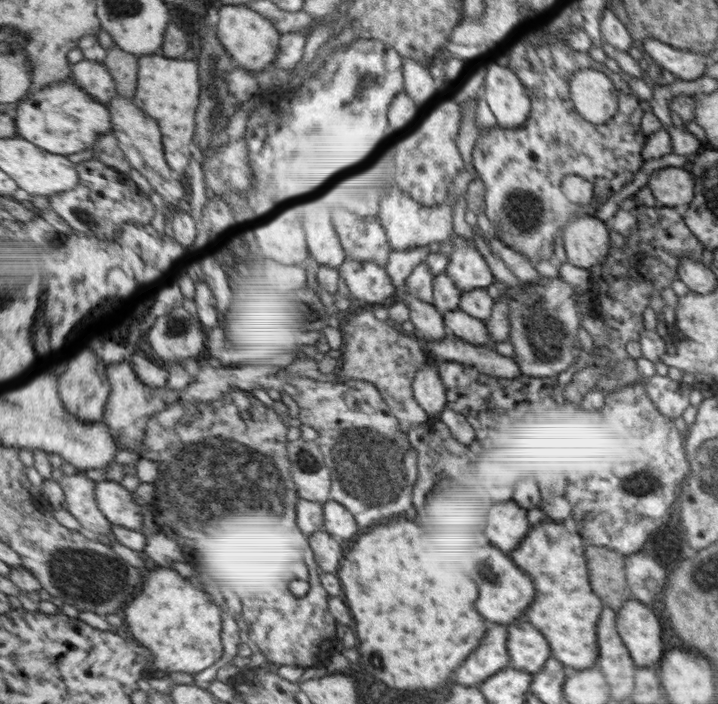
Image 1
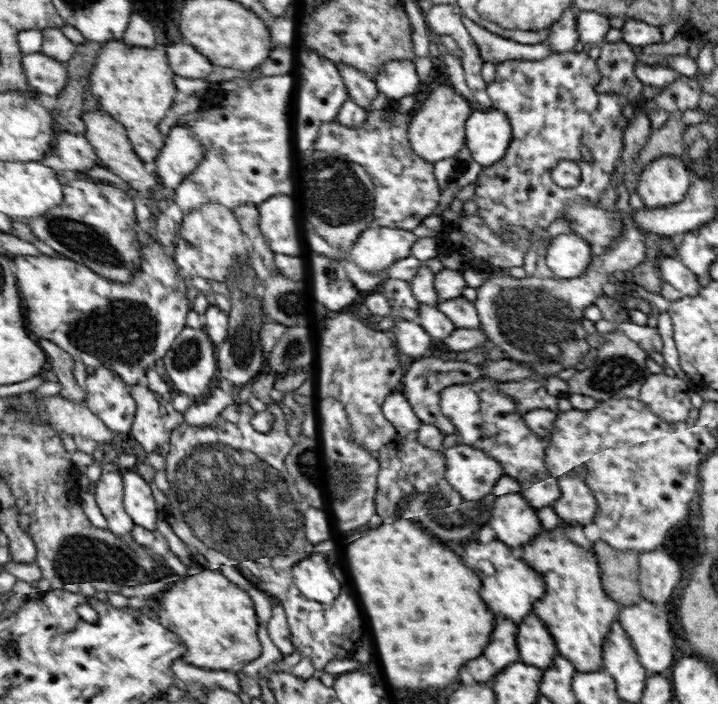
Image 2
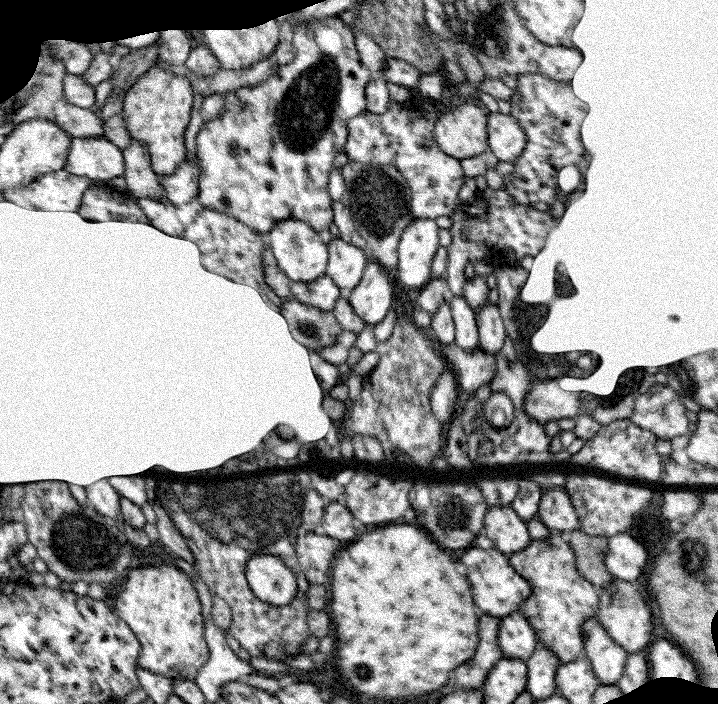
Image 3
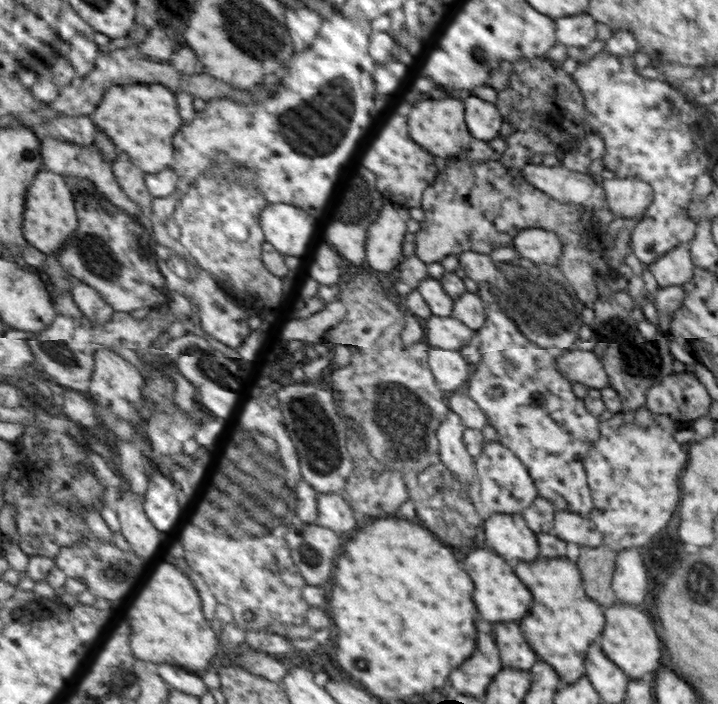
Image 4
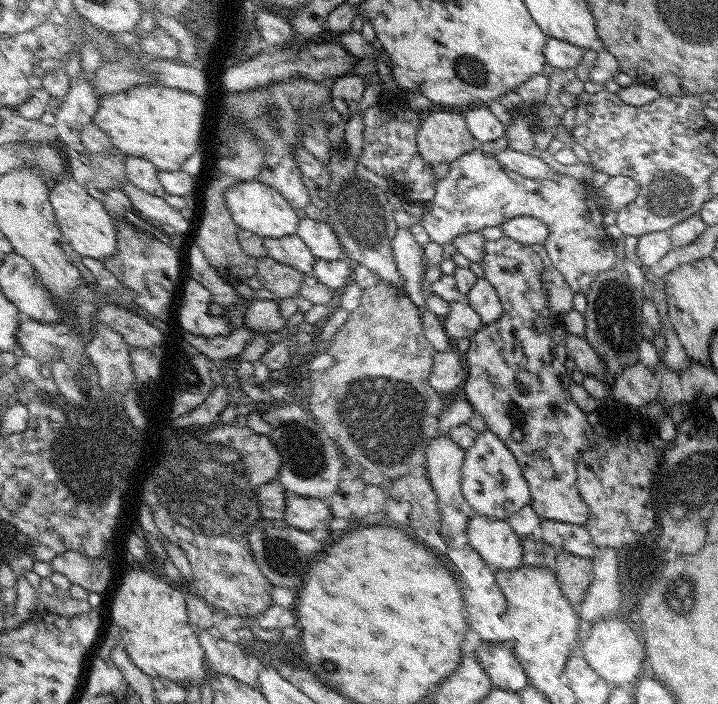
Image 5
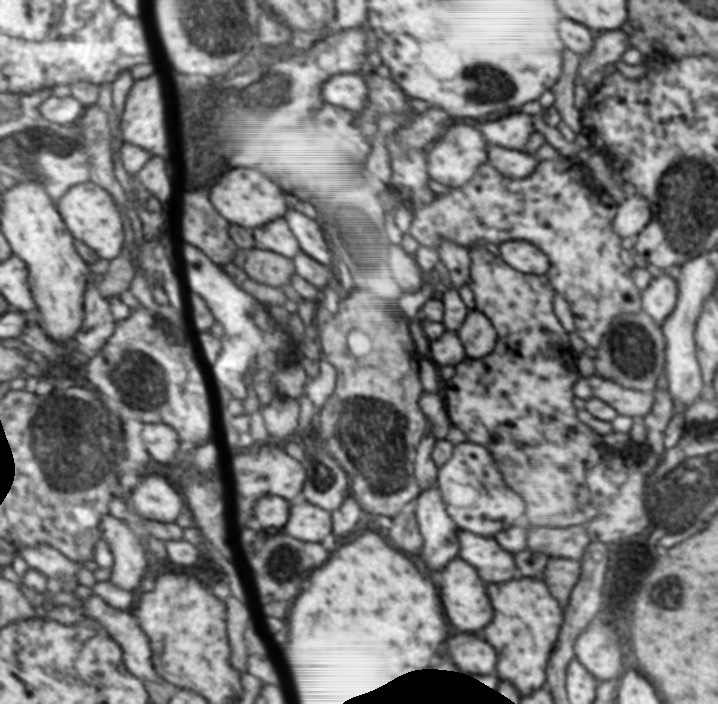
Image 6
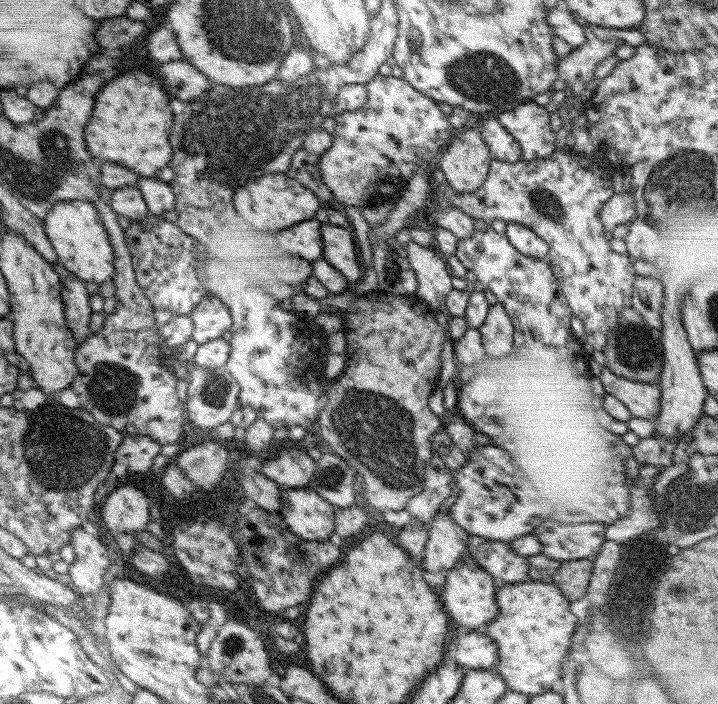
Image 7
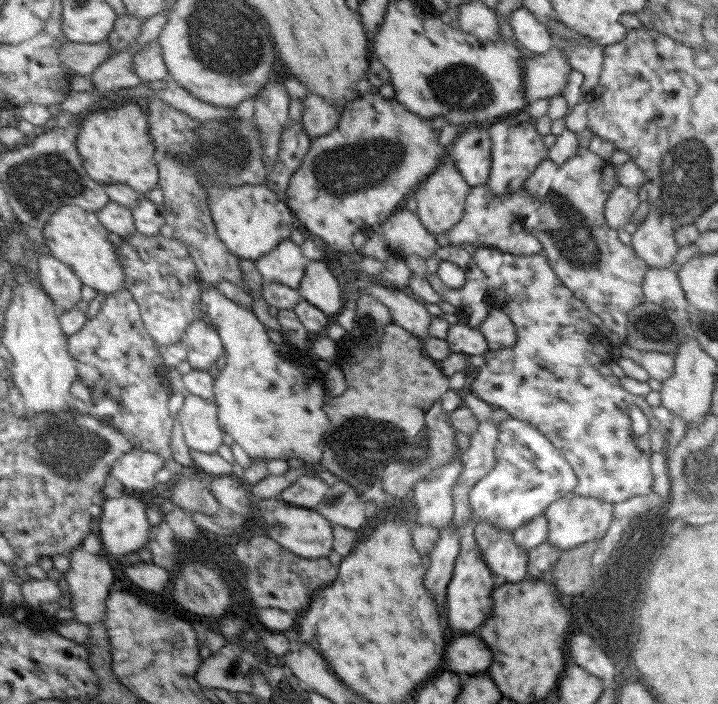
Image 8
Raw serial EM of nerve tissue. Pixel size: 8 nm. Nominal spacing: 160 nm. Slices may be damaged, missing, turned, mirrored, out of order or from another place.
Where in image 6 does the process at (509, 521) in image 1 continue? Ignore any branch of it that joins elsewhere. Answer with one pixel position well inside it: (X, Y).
(496, 566)

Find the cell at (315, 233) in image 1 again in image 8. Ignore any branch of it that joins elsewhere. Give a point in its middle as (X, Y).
(322, 288)

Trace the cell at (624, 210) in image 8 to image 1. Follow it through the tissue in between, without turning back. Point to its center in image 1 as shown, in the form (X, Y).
(672, 186)

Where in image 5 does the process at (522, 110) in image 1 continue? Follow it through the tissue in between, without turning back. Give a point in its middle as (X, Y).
(485, 126)

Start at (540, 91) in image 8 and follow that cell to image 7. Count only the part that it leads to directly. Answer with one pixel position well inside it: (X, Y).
(577, 69)

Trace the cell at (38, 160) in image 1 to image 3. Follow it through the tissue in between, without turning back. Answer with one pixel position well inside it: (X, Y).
(57, 195)

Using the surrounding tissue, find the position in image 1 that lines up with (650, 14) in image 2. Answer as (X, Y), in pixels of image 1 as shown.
(665, 41)

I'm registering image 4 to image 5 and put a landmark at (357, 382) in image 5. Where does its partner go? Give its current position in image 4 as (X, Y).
(370, 388)

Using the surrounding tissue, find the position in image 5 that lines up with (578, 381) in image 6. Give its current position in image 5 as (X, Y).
(574, 350)

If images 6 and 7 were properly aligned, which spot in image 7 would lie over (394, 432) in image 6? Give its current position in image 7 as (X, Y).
(407, 428)

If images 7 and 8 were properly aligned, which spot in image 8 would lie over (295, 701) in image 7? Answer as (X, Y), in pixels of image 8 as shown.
(307, 684)

